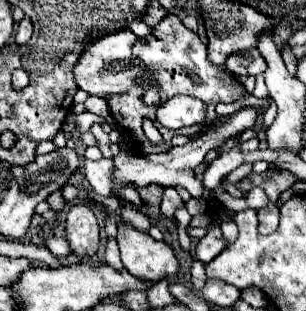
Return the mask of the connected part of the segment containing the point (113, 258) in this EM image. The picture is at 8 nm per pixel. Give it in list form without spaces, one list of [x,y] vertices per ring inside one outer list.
[[[108,240],[108,246],[106,246],[106,262],[114,268],[114,270],[118,270],[118,272],[122,272],[124,270],[124,264],[120,262],[120,252],[118,252],[118,244],[116,244],[116,240]]]

